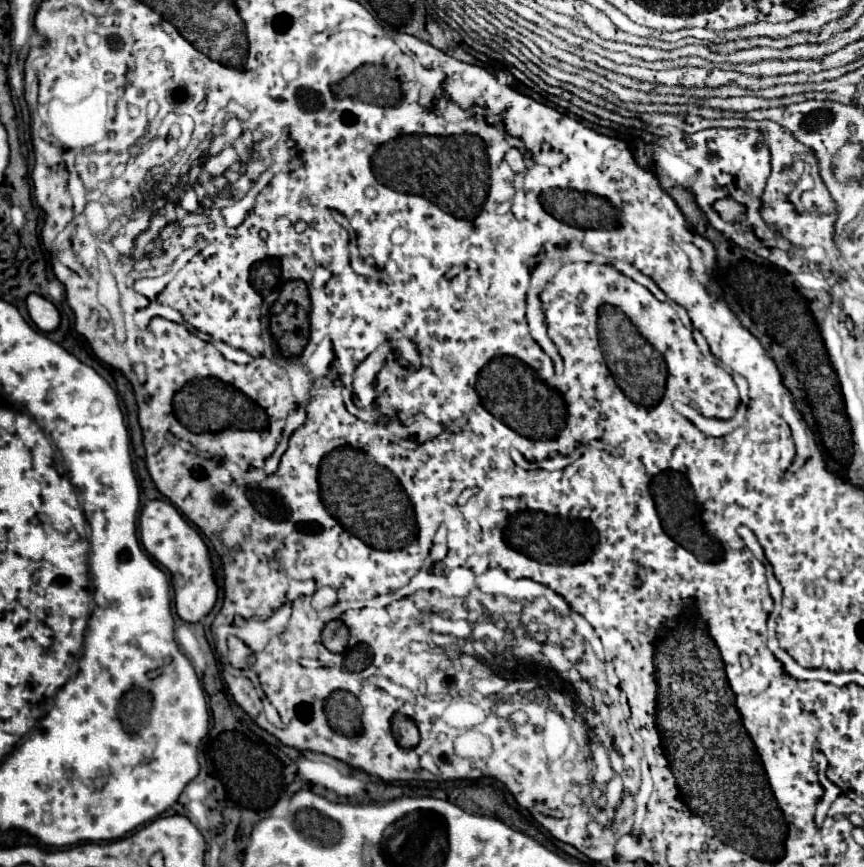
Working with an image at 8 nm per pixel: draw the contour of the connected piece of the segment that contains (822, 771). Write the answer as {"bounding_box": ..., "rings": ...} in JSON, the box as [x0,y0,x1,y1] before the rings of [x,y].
{"bounding_box":[813,748,829,780],"rings":[[[814,748],[813,759],[818,767],[817,777],[818,780],[829,780],[826,775],[826,771],[828,768],[828,760],[826,756],[819,750],[819,748]]]}

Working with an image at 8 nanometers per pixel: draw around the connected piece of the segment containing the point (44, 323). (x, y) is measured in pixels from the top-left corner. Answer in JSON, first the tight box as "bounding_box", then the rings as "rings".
{"bounding_box":[27,294,61,332],"rings":[[[29,294],[27,310],[29,310],[29,316],[39,330],[53,332],[59,328],[59,322],[61,322],[59,310],[47,298],[43,298],[39,294]]]}

